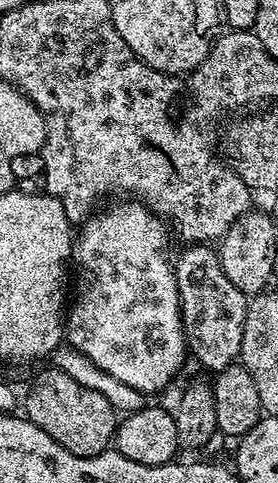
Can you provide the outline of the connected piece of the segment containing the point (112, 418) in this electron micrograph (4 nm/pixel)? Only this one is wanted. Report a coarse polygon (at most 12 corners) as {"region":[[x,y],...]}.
{"region":[[51,366],[22,408],[75,456],[109,451],[118,413]]}

